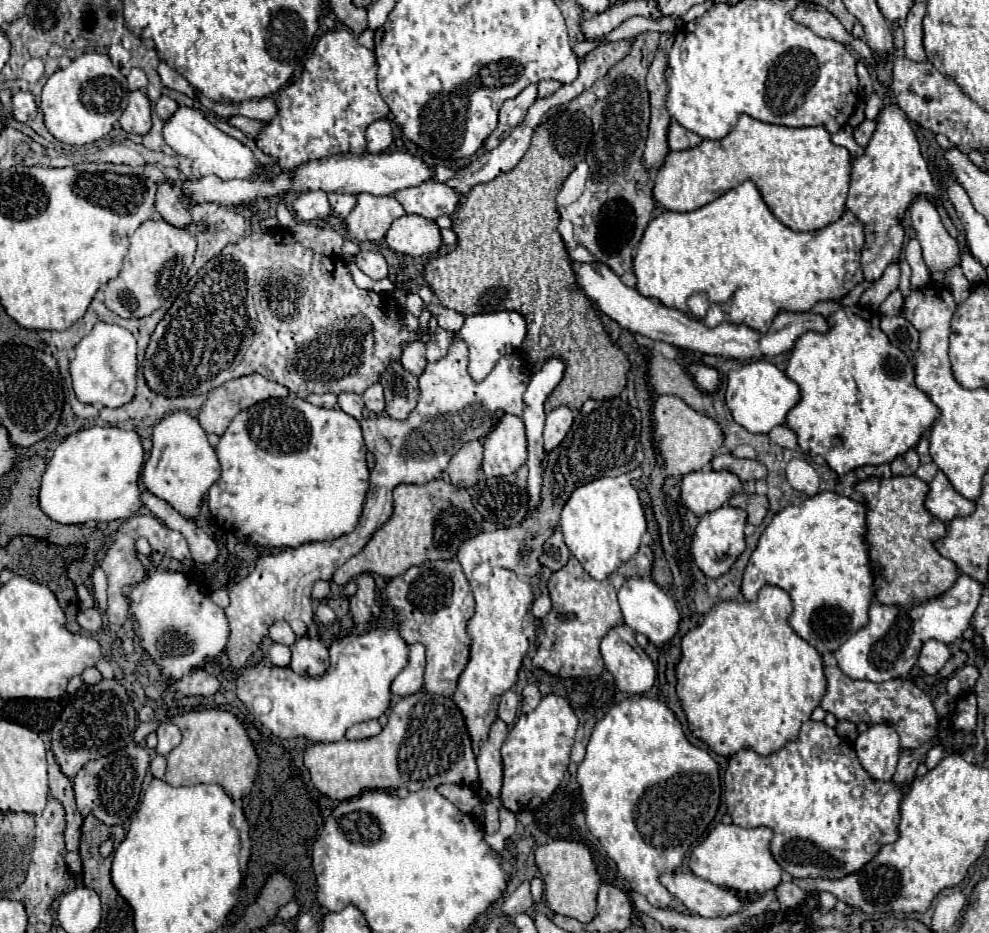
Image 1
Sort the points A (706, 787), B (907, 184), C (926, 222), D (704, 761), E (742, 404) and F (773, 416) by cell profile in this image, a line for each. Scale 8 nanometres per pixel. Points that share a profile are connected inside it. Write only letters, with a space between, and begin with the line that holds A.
A D
B
C
E F

